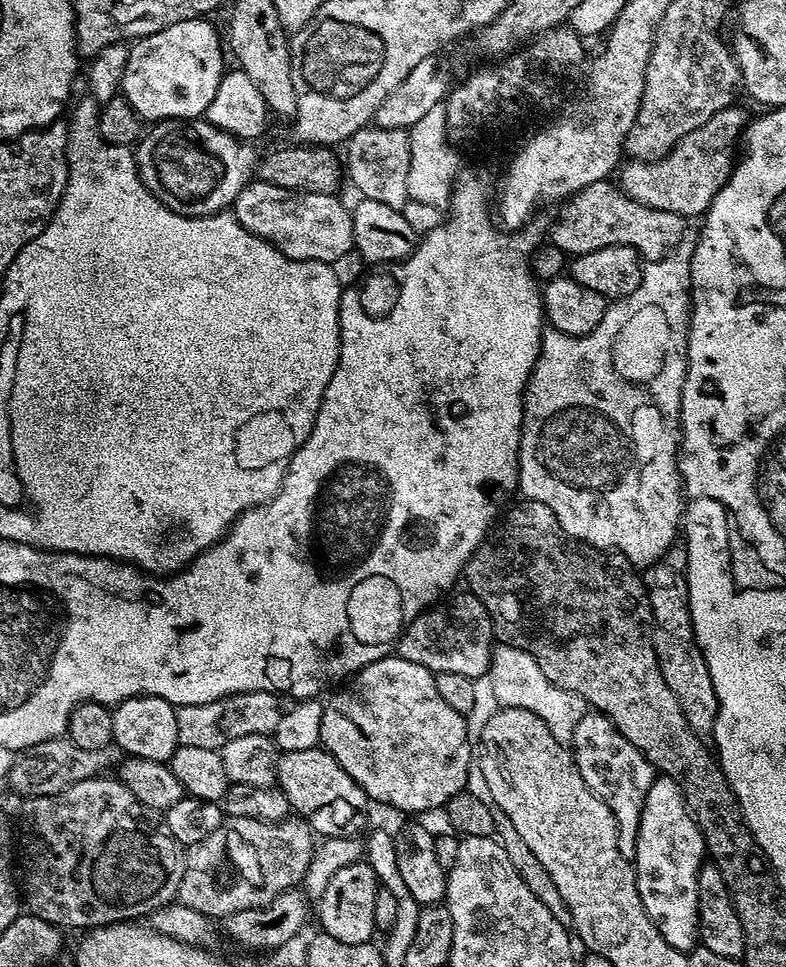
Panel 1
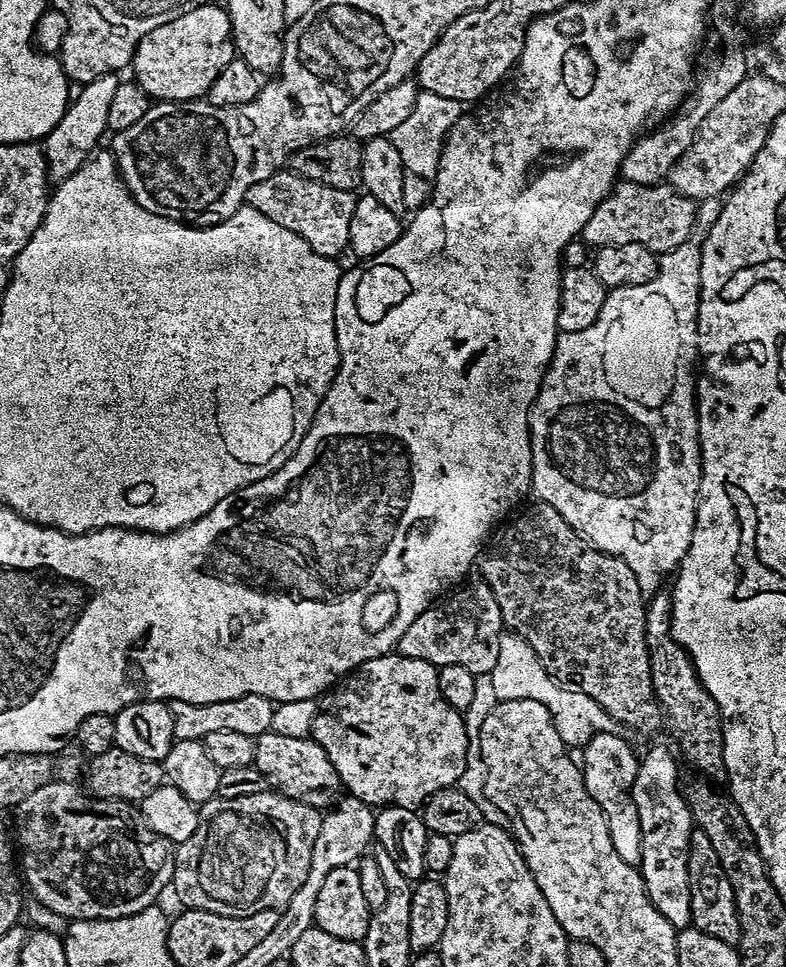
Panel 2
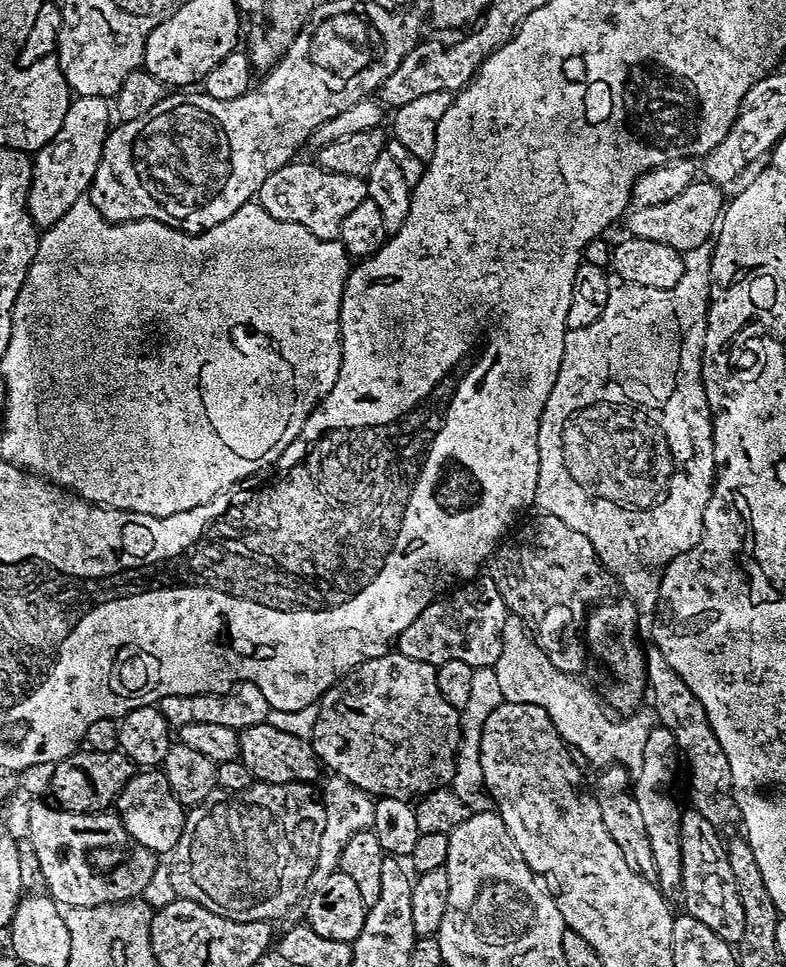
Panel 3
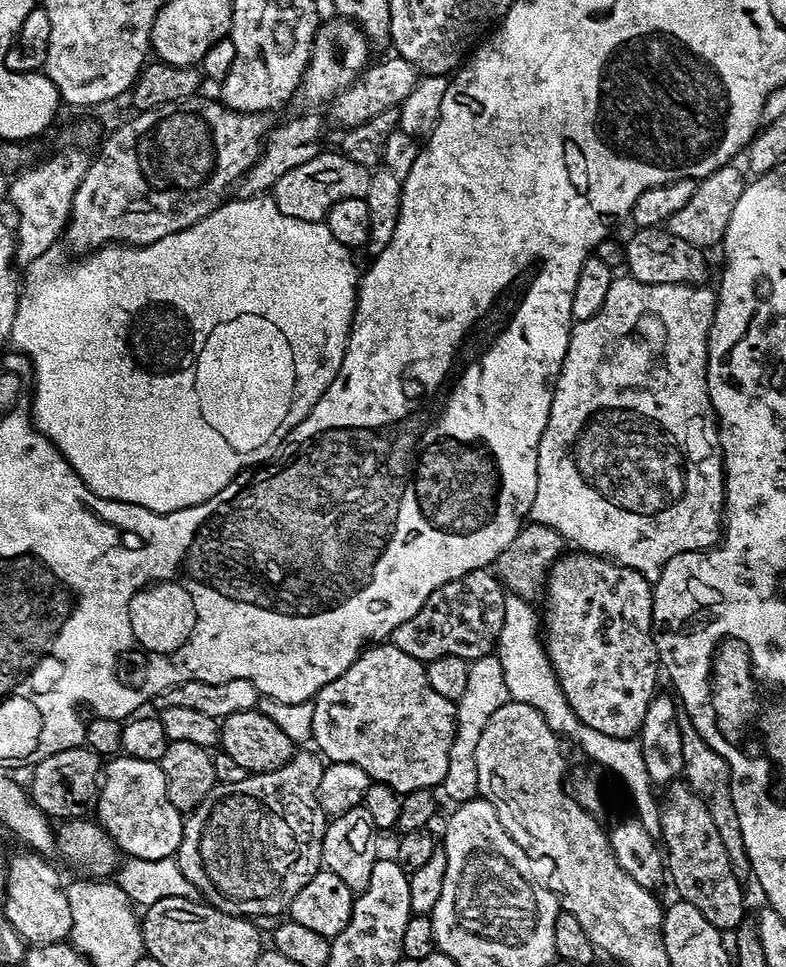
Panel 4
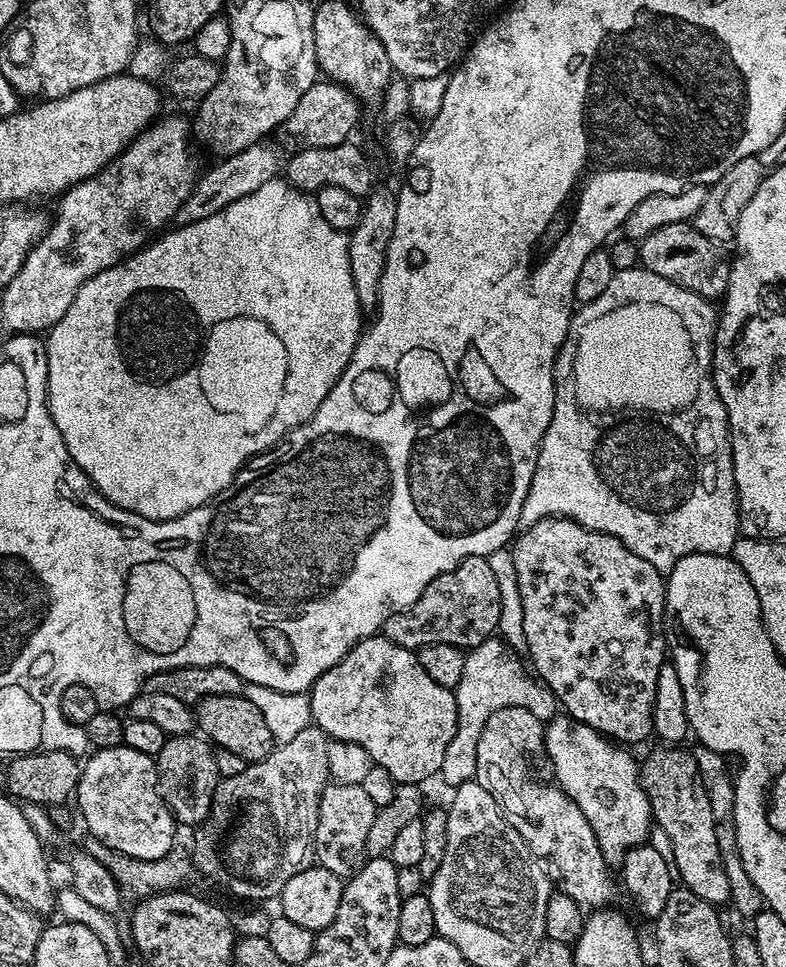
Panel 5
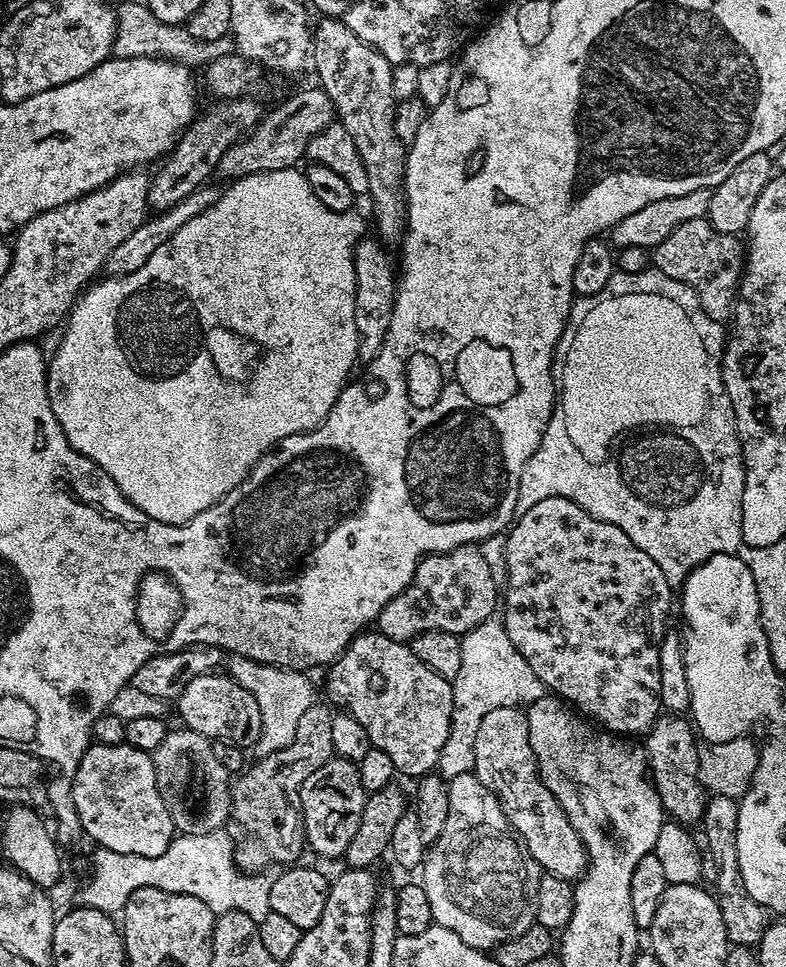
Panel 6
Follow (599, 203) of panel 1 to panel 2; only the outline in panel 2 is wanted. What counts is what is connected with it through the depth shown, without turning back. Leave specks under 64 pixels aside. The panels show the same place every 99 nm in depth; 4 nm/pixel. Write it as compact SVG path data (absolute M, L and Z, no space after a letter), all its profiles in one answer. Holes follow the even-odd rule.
M624 180L617 183L612 193L600 203L598 210L594 210L590 222L586 222L582 240L593 249L638 242L657 254L673 252L682 246L682 242L686 242L686 238L690 238L697 215L697 201L677 192L667 183L645 186Z

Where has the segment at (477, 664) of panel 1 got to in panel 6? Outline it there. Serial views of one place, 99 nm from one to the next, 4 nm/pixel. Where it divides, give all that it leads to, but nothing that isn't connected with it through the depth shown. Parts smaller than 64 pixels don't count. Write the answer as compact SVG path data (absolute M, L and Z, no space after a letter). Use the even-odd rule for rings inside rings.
M463 544L449 552L423 557L416 567L412 581L398 595L390 598L390 602L386 602L374 624L383 636L399 644L408 644L414 638L418 638L418 634L430 630L463 634L474 630L482 622L493 619L495 612L492 611L496 608L496 600L498 608L498 585L490 574L490 566L486 566L486 558L482 558L479 547Z

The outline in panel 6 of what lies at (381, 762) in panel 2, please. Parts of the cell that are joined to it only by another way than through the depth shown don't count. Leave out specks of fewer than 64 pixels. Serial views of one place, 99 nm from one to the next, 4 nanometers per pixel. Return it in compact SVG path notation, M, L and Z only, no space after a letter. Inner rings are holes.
M364 630L348 643L347 648L336 657L331 665L332 684L340 688L344 700L348 703L347 711L362 724L369 735L371 747L390 754L397 773L402 777L419 778L427 776L436 768L450 734L452 717L452 686L450 681L434 674L430 666L425 666L414 658L408 644L399 644L386 638L379 630Z

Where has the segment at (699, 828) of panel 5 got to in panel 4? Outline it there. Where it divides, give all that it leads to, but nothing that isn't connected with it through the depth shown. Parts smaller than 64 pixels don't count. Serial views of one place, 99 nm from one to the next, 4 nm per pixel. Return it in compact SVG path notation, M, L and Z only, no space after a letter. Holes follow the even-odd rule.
M677 778L663 789L664 797L658 800L661 820L661 836L663 851L666 853L666 876L676 887L675 895L681 900L690 902L702 910L706 922L710 922L721 930L734 930L746 918L744 912L744 892L742 881L736 877L730 866L730 858L726 858L726 846L722 846L722 838L718 838L718 830L710 819L710 810L702 806L702 798L694 794L694 790L683 779Z

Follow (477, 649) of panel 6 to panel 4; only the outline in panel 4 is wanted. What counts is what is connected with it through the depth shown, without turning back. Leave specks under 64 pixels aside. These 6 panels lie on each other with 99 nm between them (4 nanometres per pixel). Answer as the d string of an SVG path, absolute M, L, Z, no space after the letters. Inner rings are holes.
M489 654L471 661L470 678L466 682L466 691L456 704L456 737L450 746L450 763L446 766L446 778L442 791L452 802L477 799L478 770L476 769L476 747L478 738L482 738L482 730L486 730L486 722L510 697L506 690L506 674L502 674L502 662L495 654Z

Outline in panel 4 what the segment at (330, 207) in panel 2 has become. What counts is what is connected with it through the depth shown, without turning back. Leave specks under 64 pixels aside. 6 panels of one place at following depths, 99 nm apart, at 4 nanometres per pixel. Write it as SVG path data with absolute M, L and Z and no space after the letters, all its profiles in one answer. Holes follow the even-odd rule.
M322 150L310 158L310 162L302 162L302 166L286 170L286 174L278 178L270 195L276 201L278 210L282 210L282 214L290 214L290 218L323 221L334 202L342 202L342 198L364 198L371 177L372 172L366 166L350 162L343 152Z

